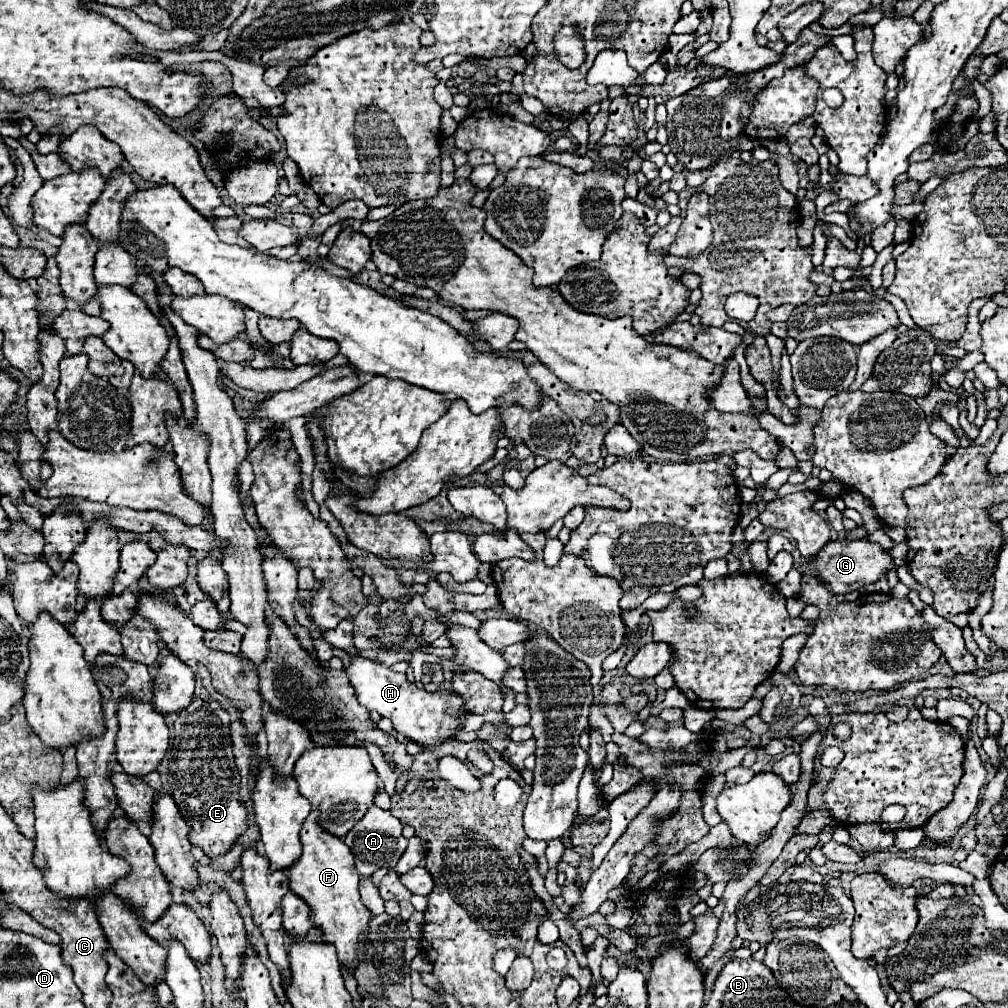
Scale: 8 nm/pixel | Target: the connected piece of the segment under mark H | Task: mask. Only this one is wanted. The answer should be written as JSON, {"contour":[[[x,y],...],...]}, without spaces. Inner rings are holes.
{"contour":[[[361,653],[349,655],[351,665],[345,669],[351,687],[355,689],[355,695],[361,705],[365,705],[369,711],[377,711],[383,717],[389,717],[397,733],[405,735],[407,739],[433,747],[445,739],[449,739],[457,727],[461,725],[459,715],[463,711],[463,699],[459,695],[443,691],[429,693],[425,689],[419,689],[413,681],[407,679],[405,673],[395,673],[389,665],[379,663],[377,659],[367,659]]]}

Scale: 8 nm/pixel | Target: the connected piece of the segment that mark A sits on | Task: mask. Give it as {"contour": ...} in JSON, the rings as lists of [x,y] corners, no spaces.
{"contour":[[[371,805],[365,813],[365,817],[345,835],[345,843],[349,845],[351,853],[357,859],[357,869],[363,875],[371,875],[379,867],[395,867],[401,859],[403,851],[407,849],[407,839],[401,835],[401,821],[391,815],[391,811],[383,811],[375,805]]]}

